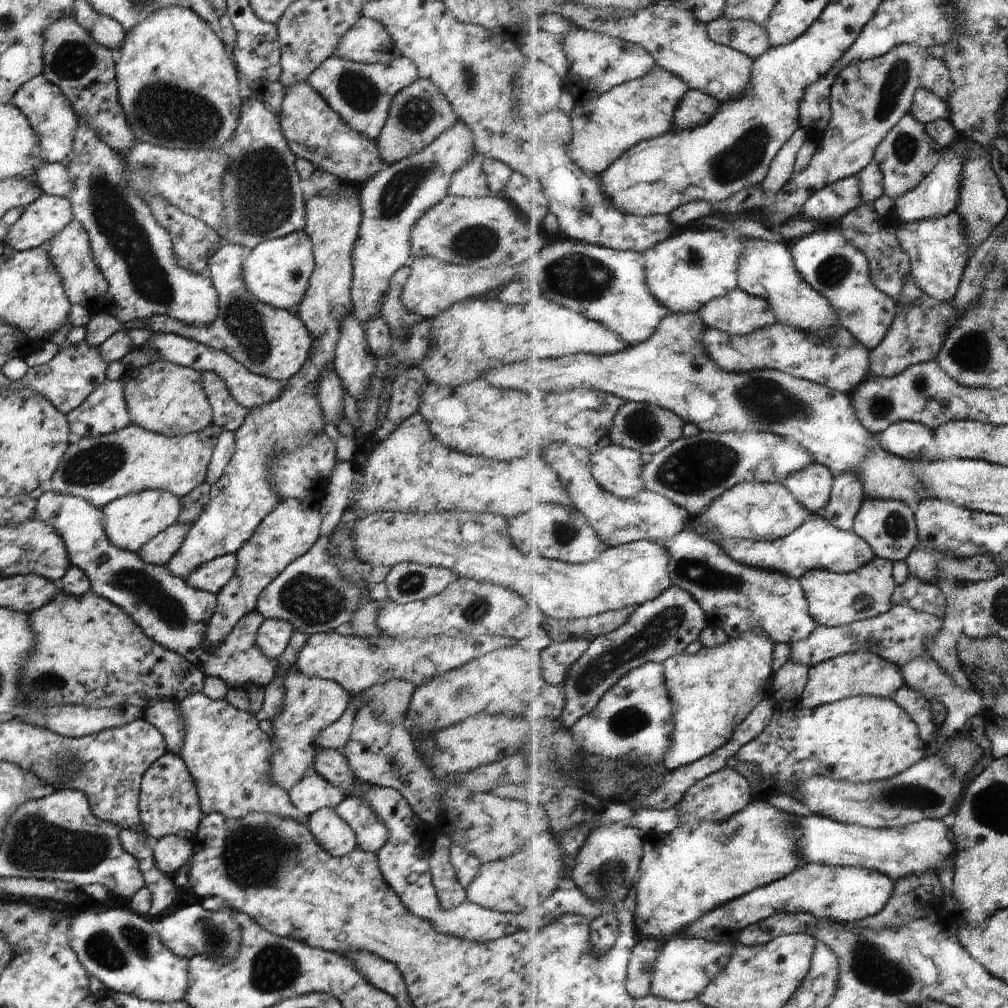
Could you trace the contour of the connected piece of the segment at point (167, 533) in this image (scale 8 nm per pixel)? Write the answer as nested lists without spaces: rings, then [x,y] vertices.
[[[182,522],[172,524],[154,536],[150,542],[146,542],[146,546],[142,546],[142,550],[137,555],[148,564],[166,566],[180,550],[190,527],[190,524],[182,524]]]

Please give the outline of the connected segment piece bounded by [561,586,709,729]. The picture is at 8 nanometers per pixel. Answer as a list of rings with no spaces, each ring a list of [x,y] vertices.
[[[672,586],[660,598],[639,606],[632,618],[622,628],[594,639],[584,656],[574,664],[573,670],[570,670],[570,676],[563,685],[568,700],[565,713],[561,716],[565,726],[568,729],[574,728],[581,718],[590,714],[592,710],[596,710],[606,693],[612,690],[614,685],[617,685],[618,681],[621,681],[632,670],[649,662],[664,664],[669,658],[686,652],[686,648],[690,644],[698,641],[706,626],[709,626],[709,615],[706,614],[705,607],[694,598],[693,594],[686,592],[680,586]]]

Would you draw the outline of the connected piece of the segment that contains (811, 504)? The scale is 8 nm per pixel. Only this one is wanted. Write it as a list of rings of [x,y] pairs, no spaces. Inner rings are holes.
[[[816,462],[794,472],[783,483],[806,508],[810,508],[812,514],[821,514],[832,500],[835,482],[833,470]]]

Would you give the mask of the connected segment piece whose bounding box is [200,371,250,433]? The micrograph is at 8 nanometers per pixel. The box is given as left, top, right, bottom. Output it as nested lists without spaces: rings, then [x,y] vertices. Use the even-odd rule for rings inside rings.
[[[204,371],[202,374],[202,390],[212,408],[212,422],[221,431],[231,430],[232,433],[242,424],[249,408],[240,406],[228,392],[225,382],[214,372]]]

